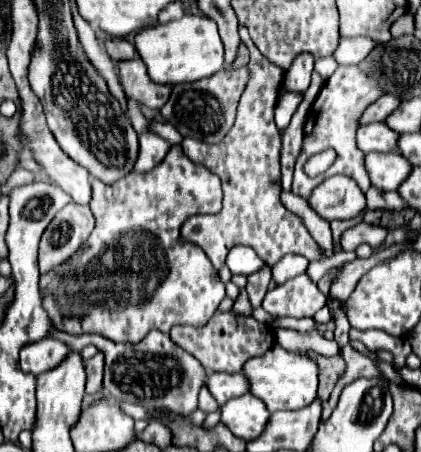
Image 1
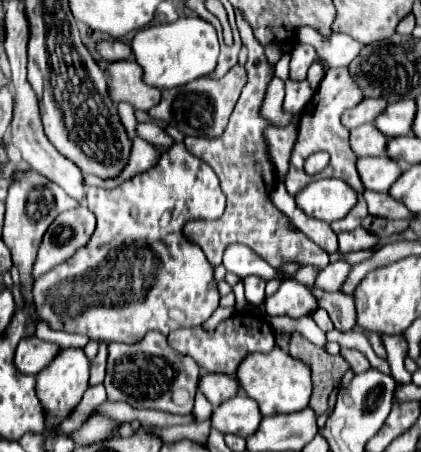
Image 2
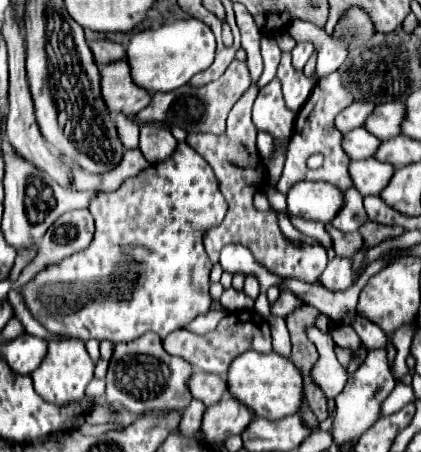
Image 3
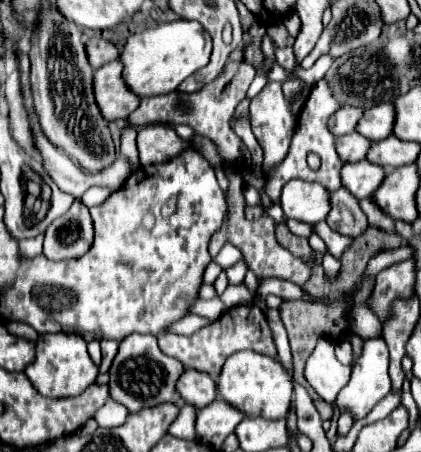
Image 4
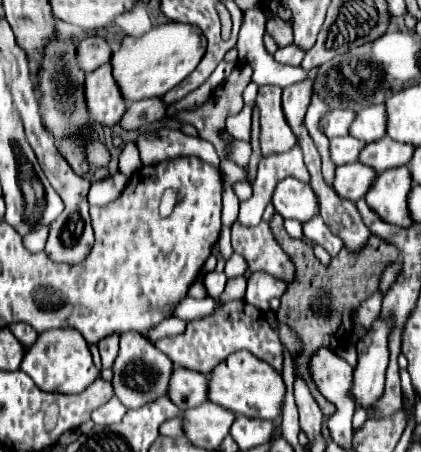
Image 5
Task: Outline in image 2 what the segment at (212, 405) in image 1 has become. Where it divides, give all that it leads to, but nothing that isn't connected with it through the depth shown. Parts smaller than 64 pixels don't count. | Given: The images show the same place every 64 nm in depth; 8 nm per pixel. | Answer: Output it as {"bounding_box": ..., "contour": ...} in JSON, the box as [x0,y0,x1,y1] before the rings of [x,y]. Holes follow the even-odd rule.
{"bounding_box":[192,392,214,422],"contour":[[[198,392],[198,394],[196,394],[194,412],[192,412],[192,414],[196,414],[196,422],[202,422],[202,420],[210,418],[210,416],[212,416],[212,410],[214,410],[214,406],[206,400],[206,396],[204,396],[202,392]]]}

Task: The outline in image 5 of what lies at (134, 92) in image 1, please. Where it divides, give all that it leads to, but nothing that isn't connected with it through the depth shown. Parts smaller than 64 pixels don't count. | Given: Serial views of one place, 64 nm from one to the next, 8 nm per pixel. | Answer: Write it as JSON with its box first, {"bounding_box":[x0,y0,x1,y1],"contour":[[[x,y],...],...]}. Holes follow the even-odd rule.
{"bounding_box":[86,64,126,126],"contour":[[[104,64],[104,66],[100,66],[98,70],[94,70],[86,76],[86,100],[88,100],[90,116],[92,116],[92,120],[96,120],[96,124],[114,126],[114,124],[120,122],[120,118],[126,112],[126,100],[120,96],[120,88],[118,88],[118,84],[112,76],[110,64]]]}

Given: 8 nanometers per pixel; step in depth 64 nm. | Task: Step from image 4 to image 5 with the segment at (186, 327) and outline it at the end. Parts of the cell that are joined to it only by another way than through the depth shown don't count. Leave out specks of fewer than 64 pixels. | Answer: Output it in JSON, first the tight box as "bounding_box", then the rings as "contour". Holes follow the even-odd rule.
{"bounding_box":[148,318,188,342],"contour":[[[168,318],[164,322],[160,322],[156,328],[152,328],[152,332],[148,332],[148,338],[152,342],[156,342],[158,338],[166,338],[166,336],[174,336],[174,334],[180,334],[184,332],[184,328],[188,326],[188,320],[182,320],[182,318]]]}

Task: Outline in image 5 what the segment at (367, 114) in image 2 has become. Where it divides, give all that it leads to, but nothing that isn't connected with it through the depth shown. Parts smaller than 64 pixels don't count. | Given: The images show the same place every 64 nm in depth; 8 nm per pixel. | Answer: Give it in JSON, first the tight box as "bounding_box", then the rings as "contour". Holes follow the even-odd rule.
{"bounding_box":[320,110,356,138],"contour":[[[332,110],[328,112],[328,116],[320,120],[320,128],[328,138],[346,136],[354,118],[356,118],[356,112],[352,110]]]}

